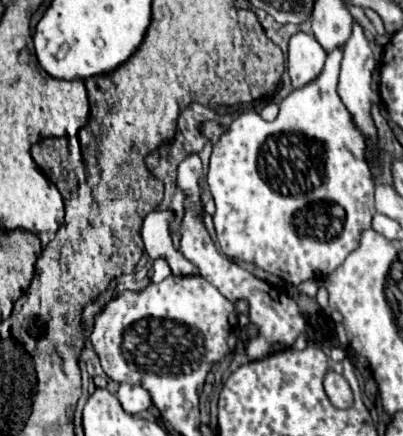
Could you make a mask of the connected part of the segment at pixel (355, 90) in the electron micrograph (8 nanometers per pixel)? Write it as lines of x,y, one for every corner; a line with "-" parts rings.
352,21
352,33
350,33
350,37
346,41
346,47
344,47
344,61
342,61
342,71
340,71
338,93
340,93
340,99
344,101
344,105
348,107
348,111
352,113
352,117
356,117
356,125
360,125
366,139
374,139
374,135
376,135
376,127
374,127
372,117
370,117
370,105
374,101
378,101
378,95
370,87
372,71
374,71
372,45
366,39
360,21

